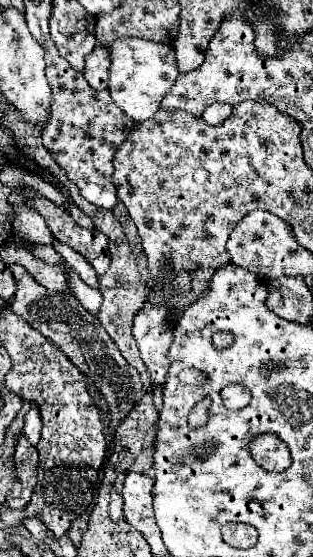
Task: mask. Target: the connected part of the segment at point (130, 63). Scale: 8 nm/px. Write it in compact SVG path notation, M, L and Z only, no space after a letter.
M141 38L113 40L113 44L107 44L105 48L111 58L109 92L113 102L135 122L149 120L159 110L159 102L169 92L169 88L173 88L175 78L179 76L173 48L169 44Z

